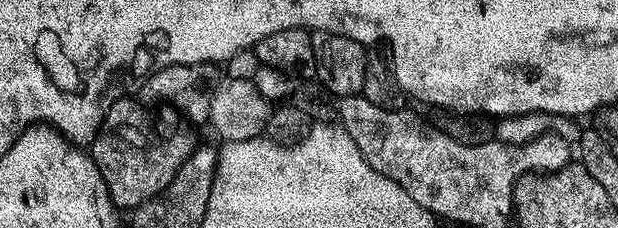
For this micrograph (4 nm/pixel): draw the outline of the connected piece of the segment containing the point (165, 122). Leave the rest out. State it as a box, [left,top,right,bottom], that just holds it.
[89,98,193,210]

